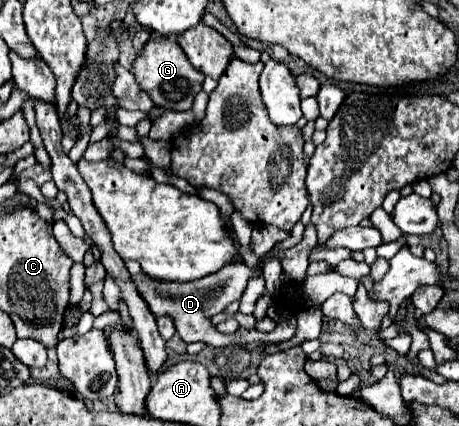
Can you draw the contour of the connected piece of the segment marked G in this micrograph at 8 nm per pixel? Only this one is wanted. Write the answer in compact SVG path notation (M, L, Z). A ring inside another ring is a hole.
M151 38L137 60L133 62L133 74L139 82L139 86L151 96L155 106L163 106L165 110L189 110L193 104L193 98L203 90L203 72L191 66L181 46L167 38Z

